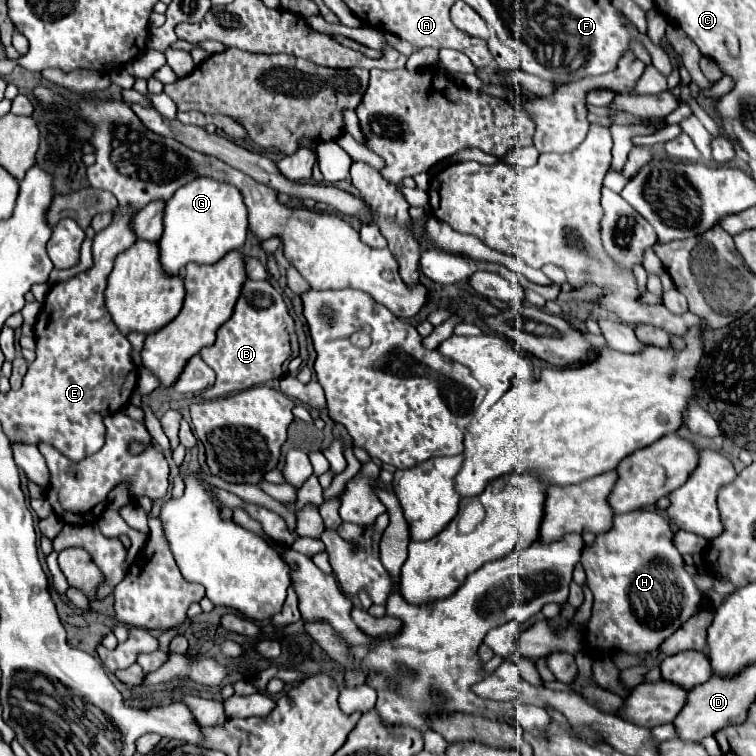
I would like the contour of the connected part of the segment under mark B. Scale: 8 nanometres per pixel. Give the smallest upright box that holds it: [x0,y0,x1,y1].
[200,279,298,399]

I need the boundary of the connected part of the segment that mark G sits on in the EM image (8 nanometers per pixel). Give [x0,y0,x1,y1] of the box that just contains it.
[158,177,248,277]

